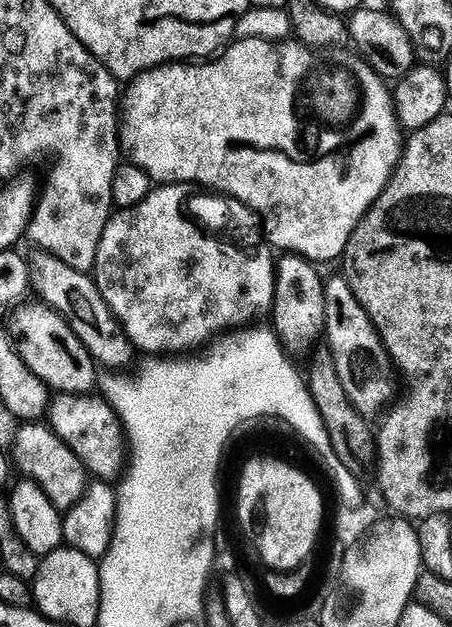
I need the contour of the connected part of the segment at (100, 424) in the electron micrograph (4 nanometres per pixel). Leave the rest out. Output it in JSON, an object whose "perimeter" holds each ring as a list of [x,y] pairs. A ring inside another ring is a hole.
{"perimeter":[[[90,394],[57,395],[49,407],[48,422],[53,433],[57,434],[81,459],[89,473],[103,481],[112,482],[126,468],[128,442],[125,437],[125,427],[109,401],[101,397],[98,397],[99,399],[92,397]],[[102,466],[110,468],[106,468],[104,472]]]}

